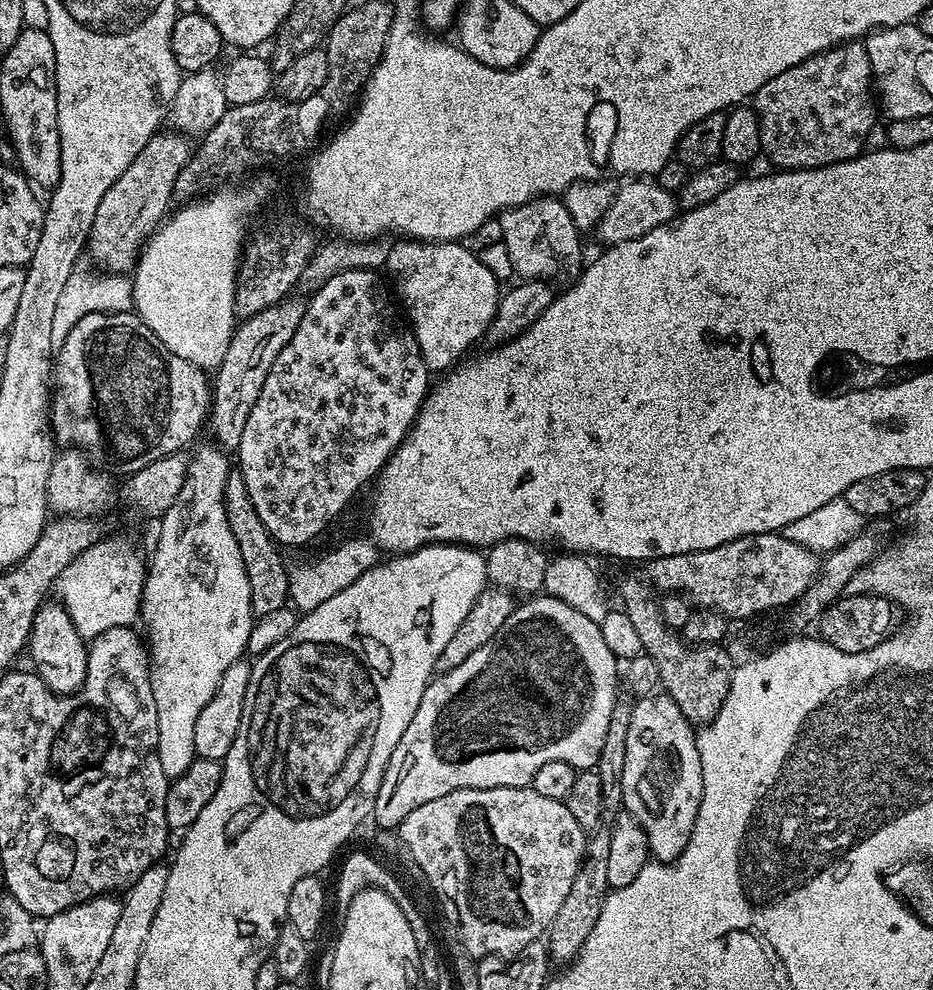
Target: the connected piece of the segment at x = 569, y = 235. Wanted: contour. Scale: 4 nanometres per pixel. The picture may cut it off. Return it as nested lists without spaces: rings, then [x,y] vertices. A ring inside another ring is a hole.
[[[554,196],[536,197],[529,204],[521,204],[518,207],[508,208],[500,213],[498,222],[501,228],[501,243],[506,246],[507,254],[510,256],[512,271],[520,278],[527,279],[553,279],[552,276],[558,272],[562,274],[577,275],[582,262],[582,238],[581,231],[570,218],[570,212],[565,208],[561,199]]]

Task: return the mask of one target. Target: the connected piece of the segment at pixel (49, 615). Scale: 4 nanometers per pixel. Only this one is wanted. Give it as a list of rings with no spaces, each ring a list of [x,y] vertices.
[[[59,602],[45,603],[32,622],[32,633],[28,635],[27,655],[32,655],[31,667],[51,692],[58,696],[70,696],[78,691],[86,678],[88,644],[78,634],[68,611]]]

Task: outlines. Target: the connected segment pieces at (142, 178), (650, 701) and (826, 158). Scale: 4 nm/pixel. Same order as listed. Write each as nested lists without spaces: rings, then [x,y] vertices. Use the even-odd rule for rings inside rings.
[[[161,130],[150,138],[150,142],[146,142],[146,146],[142,146],[142,154],[138,154],[138,158],[122,170],[122,178],[106,190],[88,235],[90,256],[92,252],[101,269],[116,274],[128,274],[135,269],[148,237],[165,219],[168,203],[173,203],[174,184],[178,182],[180,171],[191,160],[193,151],[193,141],[183,132]]]
[[[666,694],[639,697],[634,703],[634,714],[630,714],[630,730],[626,734],[626,762],[622,762],[622,805],[627,815],[633,816],[642,826],[648,839],[649,853],[657,861],[677,860],[690,842],[698,810],[702,806],[702,758],[698,754],[694,725],[678,710]]]
[[[849,40],[846,44],[838,44],[834,48],[827,48],[824,52],[819,52],[811,56],[798,66],[794,66],[782,74],[778,74],[778,78],[770,78],[770,82],[766,82],[766,86],[762,86],[756,91],[754,107],[756,109],[756,116],[760,119],[761,153],[763,153],[765,157],[768,155],[769,162],[777,169],[821,168],[827,164],[837,164],[843,160],[854,159],[854,157],[861,155],[861,153],[865,151],[867,134],[870,132],[870,128],[878,123],[878,104],[874,99],[874,81],[872,78],[872,67],[870,66],[867,47],[865,47],[860,40]]]

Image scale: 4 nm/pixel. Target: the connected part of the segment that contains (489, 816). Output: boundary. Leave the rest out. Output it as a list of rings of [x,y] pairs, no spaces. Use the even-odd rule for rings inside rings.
[[[531,786],[527,788],[463,788],[450,794],[442,794],[442,798],[434,798],[434,802],[426,802],[418,806],[418,810],[406,814],[406,818],[398,829],[400,840],[406,851],[412,855],[414,863],[420,867],[422,875],[428,879],[428,884],[440,895],[444,903],[444,912],[456,923],[456,932],[460,935],[460,944],[465,953],[473,958],[486,956],[502,956],[511,958],[521,952],[530,942],[541,939],[547,933],[548,927],[554,922],[566,894],[570,894],[570,886],[574,886],[574,878],[584,861],[586,851],[586,829],[570,814],[567,803],[554,798],[542,798]]]

